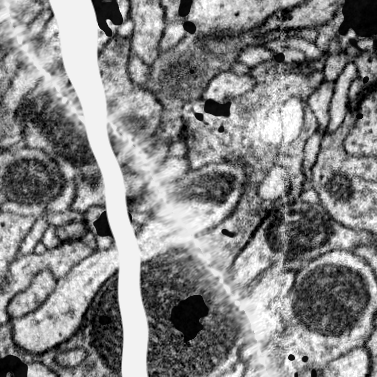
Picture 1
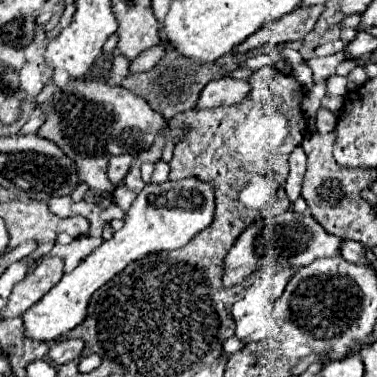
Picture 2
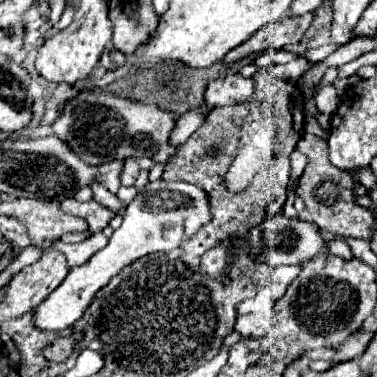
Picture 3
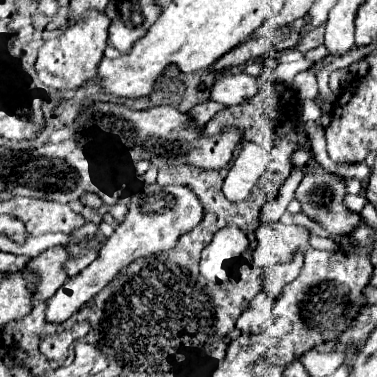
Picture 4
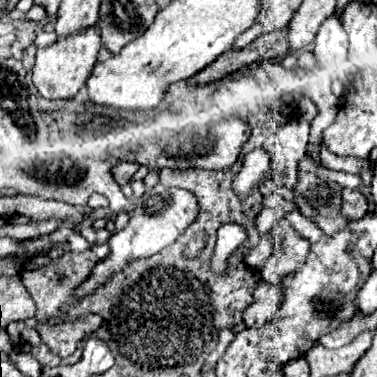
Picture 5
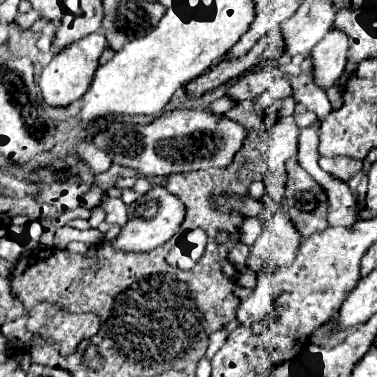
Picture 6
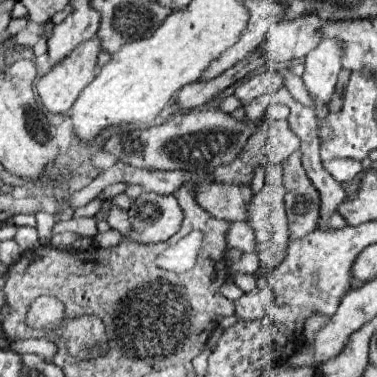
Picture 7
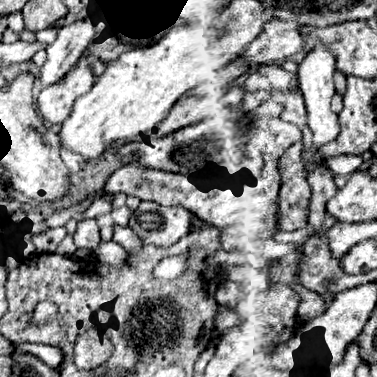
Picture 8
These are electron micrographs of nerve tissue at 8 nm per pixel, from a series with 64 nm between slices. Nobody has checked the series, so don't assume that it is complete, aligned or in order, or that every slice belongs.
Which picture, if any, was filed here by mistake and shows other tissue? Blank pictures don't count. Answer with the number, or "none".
none

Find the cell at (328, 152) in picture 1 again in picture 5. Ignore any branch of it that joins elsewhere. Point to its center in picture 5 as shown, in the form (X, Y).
(322, 202)

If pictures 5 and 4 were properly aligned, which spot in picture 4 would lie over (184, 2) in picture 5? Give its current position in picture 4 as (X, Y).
(190, 0)

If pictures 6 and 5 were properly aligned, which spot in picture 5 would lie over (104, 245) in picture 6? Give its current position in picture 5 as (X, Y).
(110, 243)

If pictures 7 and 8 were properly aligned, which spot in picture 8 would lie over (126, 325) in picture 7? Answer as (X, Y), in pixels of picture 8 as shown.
(127, 331)

